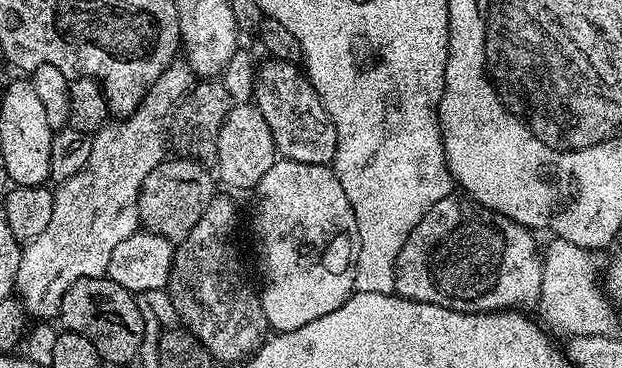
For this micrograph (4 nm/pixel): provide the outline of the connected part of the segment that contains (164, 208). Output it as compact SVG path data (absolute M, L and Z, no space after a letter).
M167 157L148 177L138 193L138 221L145 230L164 237L169 243L179 244L192 233L196 221L204 217L204 209L216 197L215 176L205 163L189 157Z

